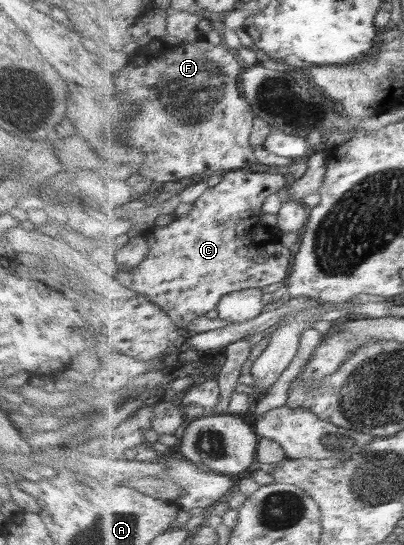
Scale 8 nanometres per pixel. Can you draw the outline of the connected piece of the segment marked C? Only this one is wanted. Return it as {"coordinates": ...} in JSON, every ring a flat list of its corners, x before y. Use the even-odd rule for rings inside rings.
{"coordinates":[[230,170,229,173,226,173,221,181,213,187,208,187,201,196,199,196,193,203,193,207,189,213,185,216,177,217,174,221,164,227,154,227,148,231,148,244,150,247,150,254,145,261,142,261,135,269,131,271,125,270,113,270,113,273,108,269,108,277,113,275,112,282,118,282,140,295,146,295,153,303,156,303,160,306,165,312,171,316,171,319,176,323,177,326,187,330,188,325,190,325,190,321,194,321,198,317,203,317,205,313,209,313,209,311,213,311,213,309,217,310,218,303,221,301,221,298,232,291,239,291,242,289,249,288,261,288,265,287,265,285,273,285,273,283,286,283,289,271,291,269,291,251,289,248,282,243,280,240,279,234,277,234,274,229,269,228,269,226,263,223,263,215,266,215,263,212,263,202,270,195,276,194,279,189,283,189,283,187,288,187,288,185,295,180,293,176,285,176,279,173,269,173,264,171,261,173,260,171,248,171,248,170]]}

